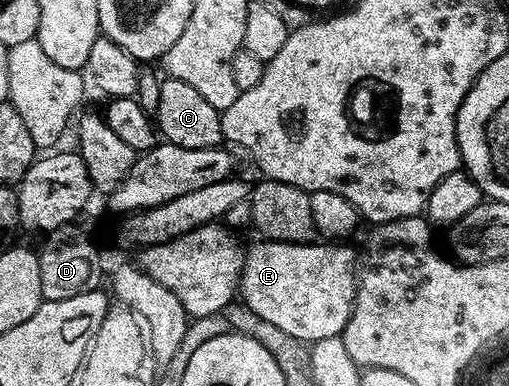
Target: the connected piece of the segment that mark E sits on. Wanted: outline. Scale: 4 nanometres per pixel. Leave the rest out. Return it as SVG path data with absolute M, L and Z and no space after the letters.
M263 239L262 244L249 245L242 267L240 300L248 310L272 322L279 329L303 342L341 337L352 312L354 295L358 289L359 261L346 242L315 242L312 244L285 244L279 240Z

